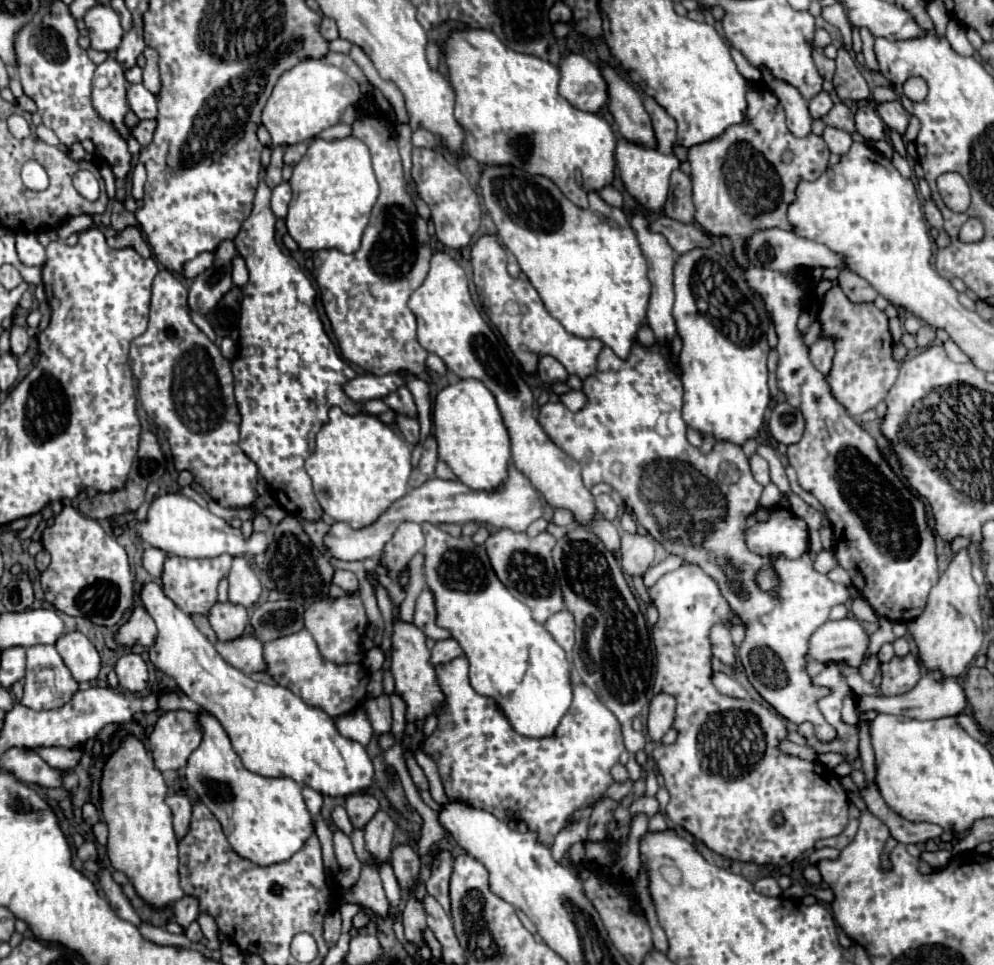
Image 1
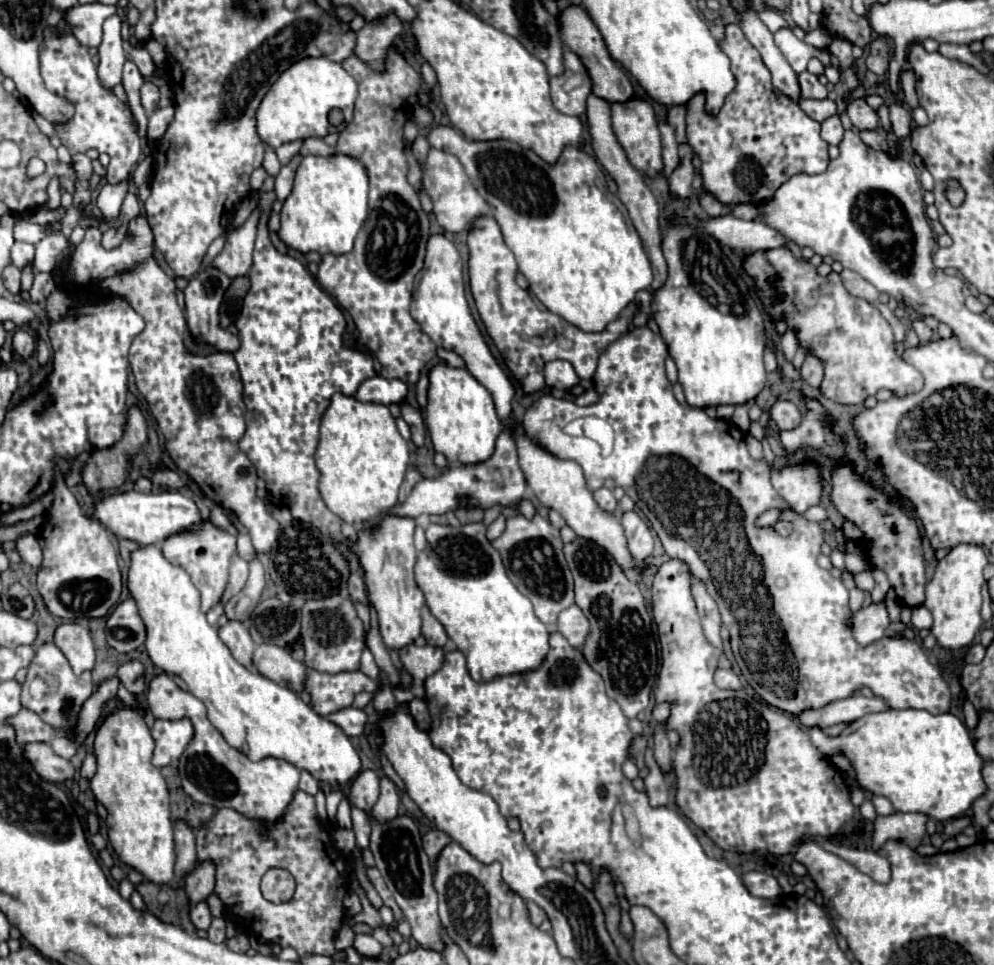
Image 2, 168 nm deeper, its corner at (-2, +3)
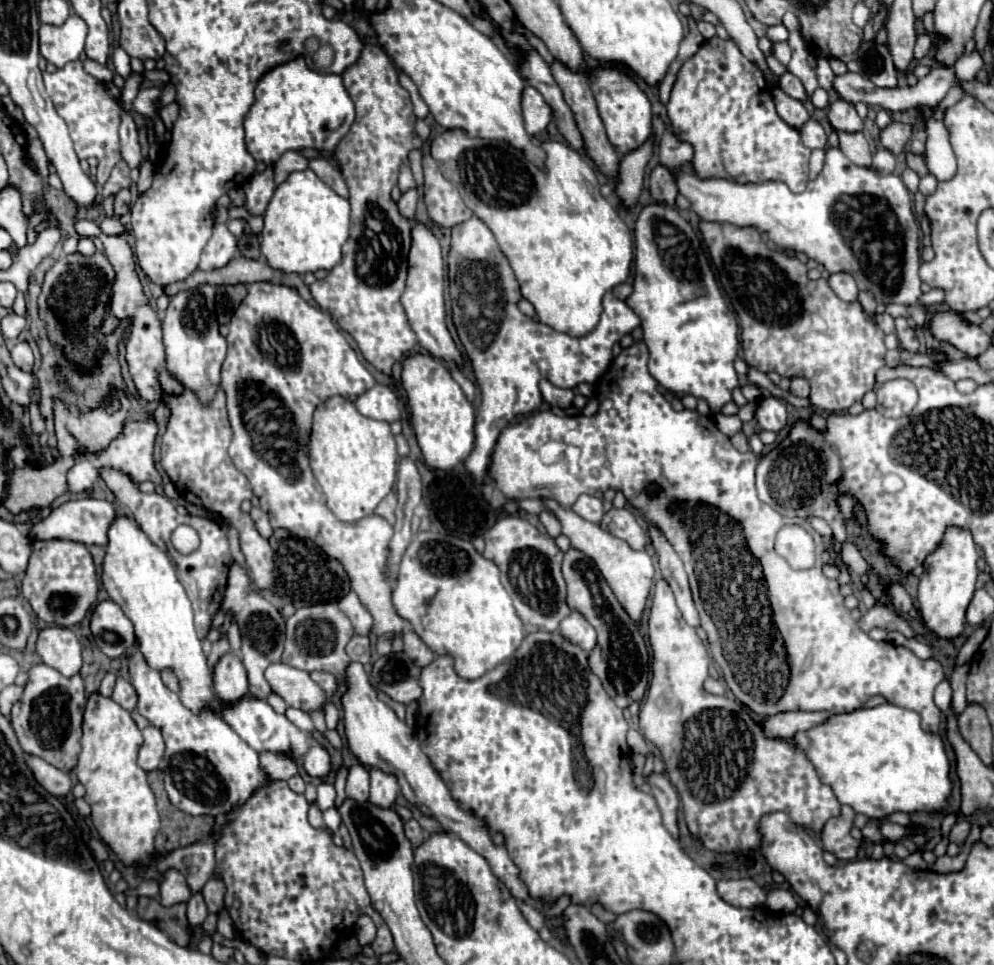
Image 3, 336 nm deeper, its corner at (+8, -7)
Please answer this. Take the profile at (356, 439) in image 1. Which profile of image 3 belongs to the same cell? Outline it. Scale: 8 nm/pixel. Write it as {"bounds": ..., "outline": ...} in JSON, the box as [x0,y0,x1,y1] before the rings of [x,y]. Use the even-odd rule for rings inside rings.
{"bounds":[310,396,396,522],"outline":[[[332,396],[318,404],[310,436],[310,468],[326,494],[328,508],[344,522],[372,514],[396,480],[396,440],[388,422],[362,416],[354,402]]]}

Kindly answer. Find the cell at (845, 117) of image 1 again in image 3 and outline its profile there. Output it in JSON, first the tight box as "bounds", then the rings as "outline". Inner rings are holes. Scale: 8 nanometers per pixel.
{"bounds":[772,86,810,128],"outline":[[[778,86],[772,88],[772,98],[774,98],[774,106],[776,106],[778,116],[786,124],[790,124],[792,128],[800,128],[810,118],[808,112],[806,112],[806,108],[802,106],[802,102],[786,96]]]}

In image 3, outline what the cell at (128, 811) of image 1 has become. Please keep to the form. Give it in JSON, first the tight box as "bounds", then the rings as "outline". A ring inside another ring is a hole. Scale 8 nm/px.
{"bounds":[76,692,160,878],"outline":[[[94,692],[88,696],[82,718],[82,752],[76,764],[76,778],[86,788],[84,800],[92,808],[92,822],[100,838],[122,858],[124,864],[146,864],[146,878],[158,878],[154,868],[154,836],[160,828],[156,800],[146,772],[136,764],[142,734],[130,712],[114,700]]]}

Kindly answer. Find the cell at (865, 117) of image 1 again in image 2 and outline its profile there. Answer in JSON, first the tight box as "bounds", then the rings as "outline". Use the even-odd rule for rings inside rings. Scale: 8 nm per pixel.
{"bounds":[848,100,880,130],"outline":[[[854,100],[848,104],[848,116],[858,130],[876,130],[880,124],[878,114],[866,104],[866,100]]]}

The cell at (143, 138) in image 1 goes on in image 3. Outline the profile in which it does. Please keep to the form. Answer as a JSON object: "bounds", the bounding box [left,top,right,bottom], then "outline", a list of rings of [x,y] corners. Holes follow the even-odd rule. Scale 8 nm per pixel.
{"bounds":[160,102,178,132],"outline":[[[172,102],[172,104],[166,104],[162,110],[160,110],[160,118],[162,118],[162,122],[164,122],[164,126],[166,126],[166,132],[170,132],[170,128],[172,128],[172,124],[174,124],[174,120],[178,118],[178,104],[176,102]]]}

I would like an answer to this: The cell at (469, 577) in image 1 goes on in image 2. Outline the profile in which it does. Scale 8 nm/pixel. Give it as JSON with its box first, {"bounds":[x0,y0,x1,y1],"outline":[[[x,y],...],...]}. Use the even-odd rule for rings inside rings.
{"bounds":[416,524,550,682],"outline":[[[430,524],[426,528],[428,546],[418,554],[416,562],[416,584],[426,596],[430,612],[442,622],[446,634],[456,644],[460,652],[466,654],[468,672],[476,682],[490,682],[500,676],[524,674],[538,670],[548,656],[550,630],[542,624],[532,610],[532,602],[518,592],[518,588],[506,576],[500,554],[486,538],[484,524],[466,524],[466,526],[440,526]]]}

